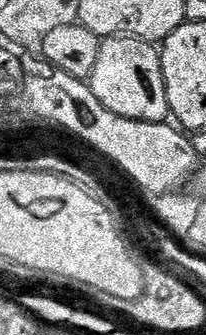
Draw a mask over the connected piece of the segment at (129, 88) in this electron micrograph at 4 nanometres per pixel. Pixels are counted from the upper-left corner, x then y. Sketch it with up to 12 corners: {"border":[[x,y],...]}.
{"border":[[102,40],[89,84],[110,112],[171,115],[160,48]]}

